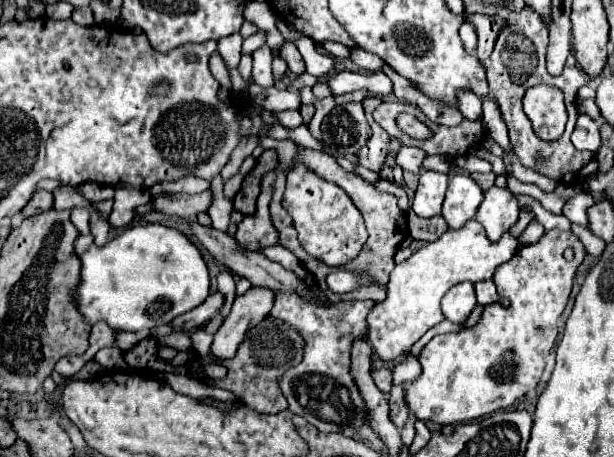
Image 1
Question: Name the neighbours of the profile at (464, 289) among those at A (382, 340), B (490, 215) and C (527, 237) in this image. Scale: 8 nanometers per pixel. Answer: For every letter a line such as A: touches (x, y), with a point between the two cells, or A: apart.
A: touches (448, 292)
B: apart
C: apart

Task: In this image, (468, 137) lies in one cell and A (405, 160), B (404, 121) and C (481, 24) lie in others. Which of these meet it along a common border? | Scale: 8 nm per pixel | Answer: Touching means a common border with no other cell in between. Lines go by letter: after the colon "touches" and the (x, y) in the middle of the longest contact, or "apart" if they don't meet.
A: touches (418, 148)
B: touches (418, 139)
C: apart

